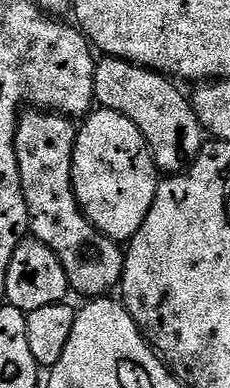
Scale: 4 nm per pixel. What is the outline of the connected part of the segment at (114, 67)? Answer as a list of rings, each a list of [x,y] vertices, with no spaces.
[[[103,57],[94,68],[95,103],[101,109],[120,112],[120,116],[128,116],[128,120],[132,120],[132,124],[136,124],[136,128],[140,128],[150,149],[150,154],[154,158],[154,165],[166,176],[180,174],[183,170],[188,169],[197,160],[204,141],[204,127],[198,120],[198,113],[195,112],[191,99],[187,95],[185,98],[178,91],[177,85],[179,86],[177,81],[171,80],[165,74],[125,62],[122,58]]]

